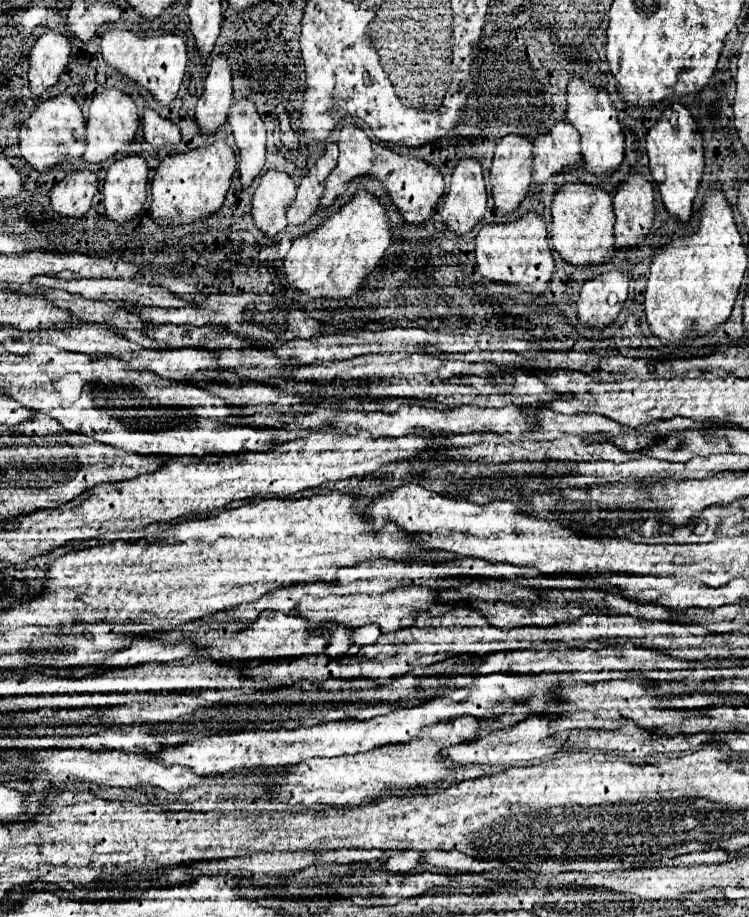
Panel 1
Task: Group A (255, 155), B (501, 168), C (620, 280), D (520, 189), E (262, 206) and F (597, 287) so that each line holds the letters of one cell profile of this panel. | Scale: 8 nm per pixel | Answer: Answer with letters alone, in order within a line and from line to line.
A
B D
C F
E

